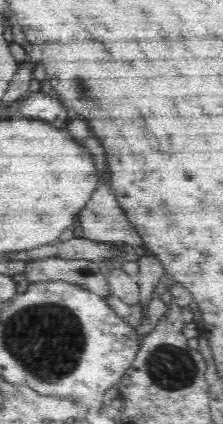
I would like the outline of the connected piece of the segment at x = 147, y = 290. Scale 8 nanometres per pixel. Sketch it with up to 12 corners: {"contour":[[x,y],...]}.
{"contour":[[140,256],[135,280],[142,316],[153,290],[167,272],[154,256]]}

